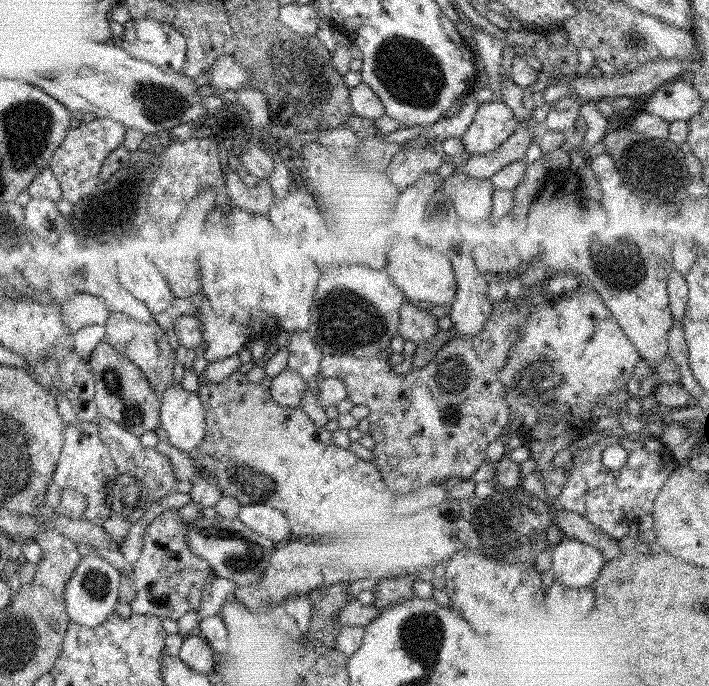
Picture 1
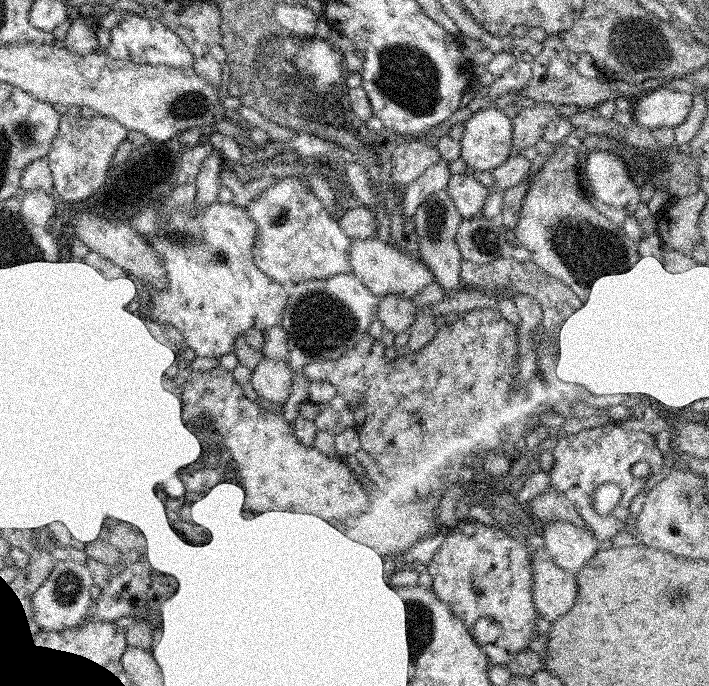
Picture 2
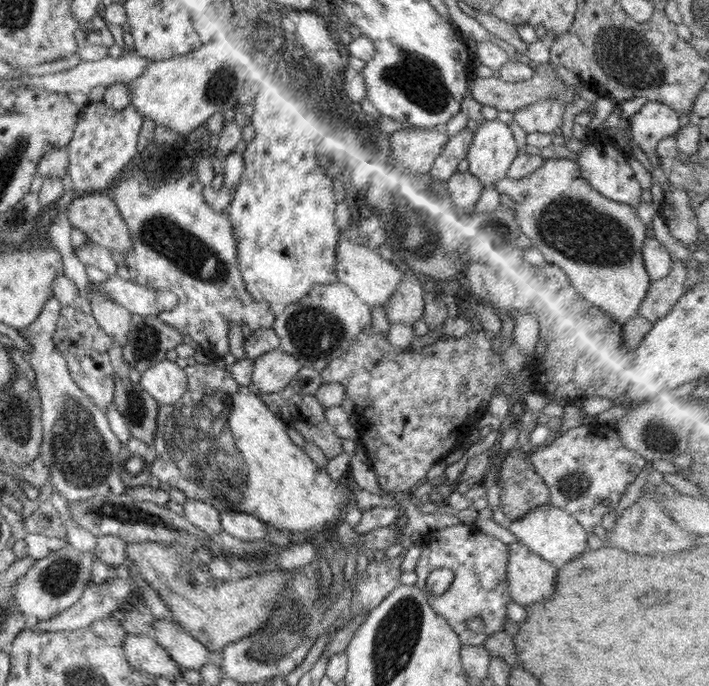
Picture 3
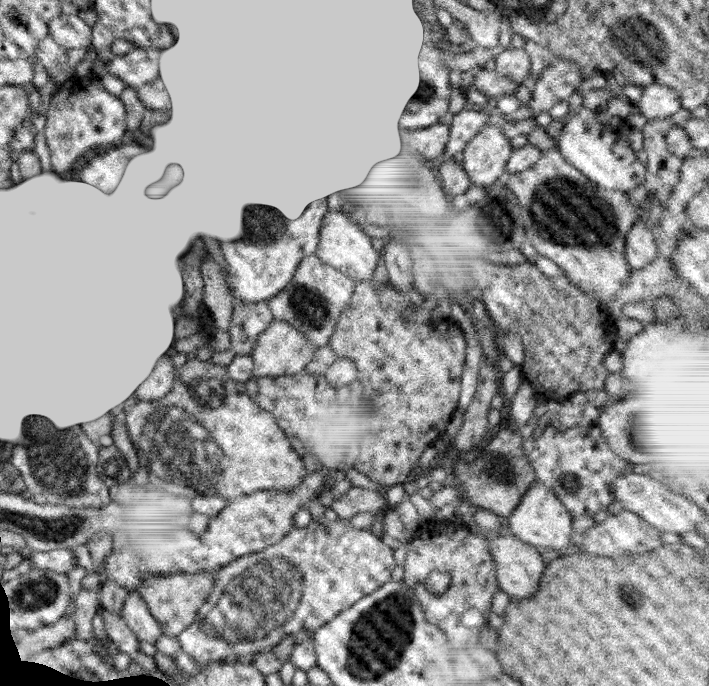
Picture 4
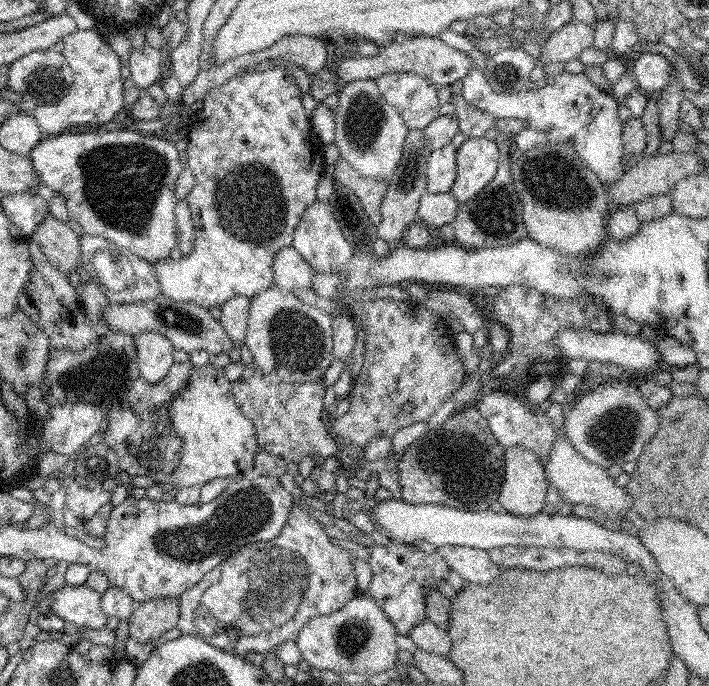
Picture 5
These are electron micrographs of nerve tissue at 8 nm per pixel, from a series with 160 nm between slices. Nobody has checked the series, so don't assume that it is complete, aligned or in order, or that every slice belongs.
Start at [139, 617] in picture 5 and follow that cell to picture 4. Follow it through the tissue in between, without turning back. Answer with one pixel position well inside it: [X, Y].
[174, 599]

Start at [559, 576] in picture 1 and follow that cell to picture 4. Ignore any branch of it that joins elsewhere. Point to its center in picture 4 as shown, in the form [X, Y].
[542, 520]

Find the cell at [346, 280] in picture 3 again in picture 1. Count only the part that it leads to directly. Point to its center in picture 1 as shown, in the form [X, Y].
[421, 276]

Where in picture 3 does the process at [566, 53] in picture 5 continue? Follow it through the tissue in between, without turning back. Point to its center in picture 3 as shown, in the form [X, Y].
[544, 117]

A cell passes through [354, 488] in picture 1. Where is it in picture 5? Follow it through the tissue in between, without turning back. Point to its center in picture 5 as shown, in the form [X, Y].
[187, 430]

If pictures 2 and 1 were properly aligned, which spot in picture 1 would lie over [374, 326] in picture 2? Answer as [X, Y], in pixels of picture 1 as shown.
[389, 322]

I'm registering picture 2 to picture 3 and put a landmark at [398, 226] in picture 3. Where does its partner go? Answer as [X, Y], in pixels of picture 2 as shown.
[387, 217]

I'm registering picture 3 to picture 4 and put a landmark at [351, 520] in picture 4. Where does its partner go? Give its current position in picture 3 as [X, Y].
[360, 531]

